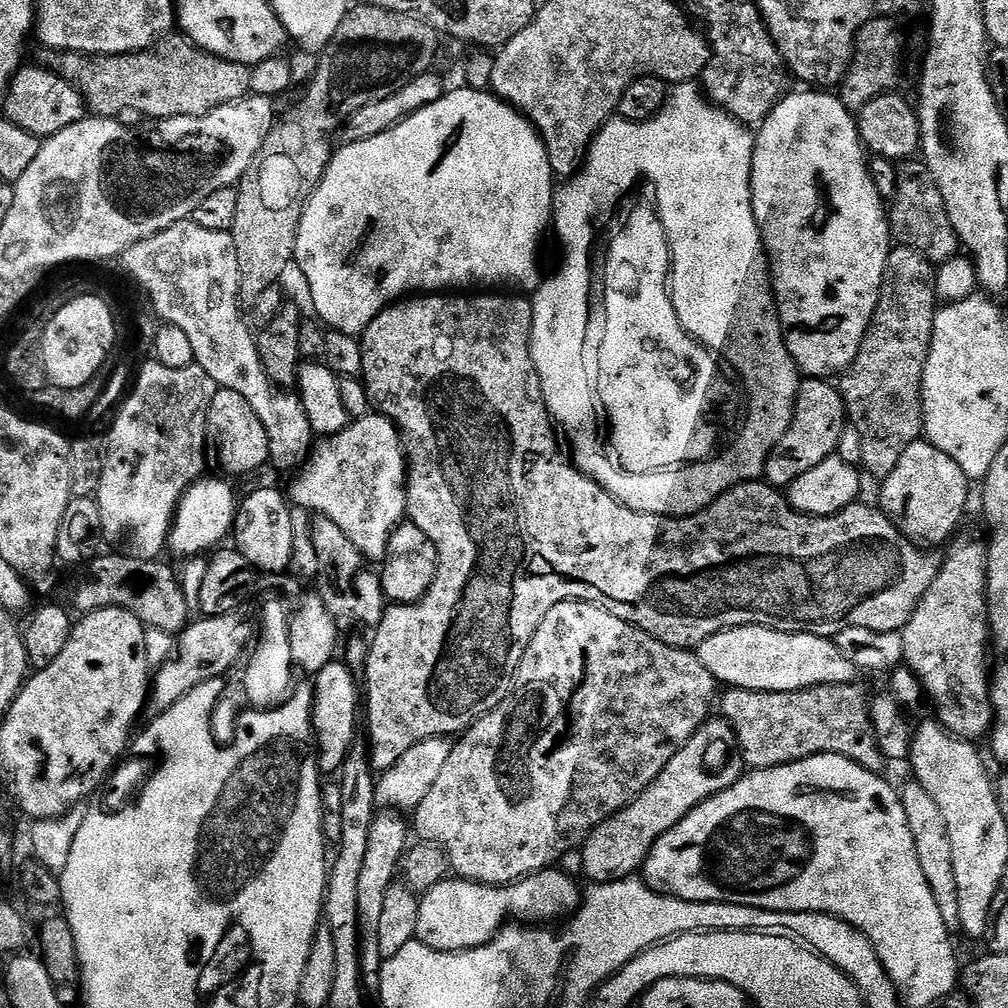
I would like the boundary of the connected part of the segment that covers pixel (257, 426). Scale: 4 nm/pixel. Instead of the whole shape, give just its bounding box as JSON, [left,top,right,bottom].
[205,388,272,477]

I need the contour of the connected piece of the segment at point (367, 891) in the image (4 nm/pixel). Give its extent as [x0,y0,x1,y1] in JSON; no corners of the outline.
[358,810,410,990]

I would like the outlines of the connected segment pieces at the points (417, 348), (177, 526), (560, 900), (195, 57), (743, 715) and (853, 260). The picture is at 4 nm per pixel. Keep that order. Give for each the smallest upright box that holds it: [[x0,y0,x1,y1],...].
[[359,294,942,773],[167,478,238,556],[416,867,582,952],[39,34,252,121],[718,683,886,773],[750,90,894,378]]

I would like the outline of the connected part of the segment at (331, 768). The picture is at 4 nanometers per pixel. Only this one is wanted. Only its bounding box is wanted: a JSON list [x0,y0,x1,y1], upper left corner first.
[311,658,362,773]

